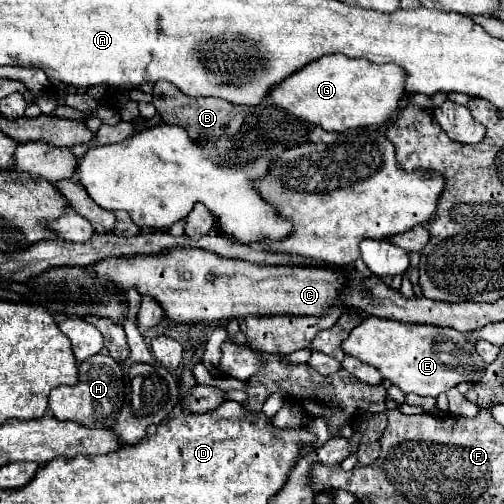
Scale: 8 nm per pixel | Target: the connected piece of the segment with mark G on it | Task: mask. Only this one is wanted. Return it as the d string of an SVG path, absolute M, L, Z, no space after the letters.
M328 54L296 70L284 78L282 84L270 88L266 100L328 132L346 132L352 128L384 124L404 94L402 70L396 64L378 66L366 58Z

